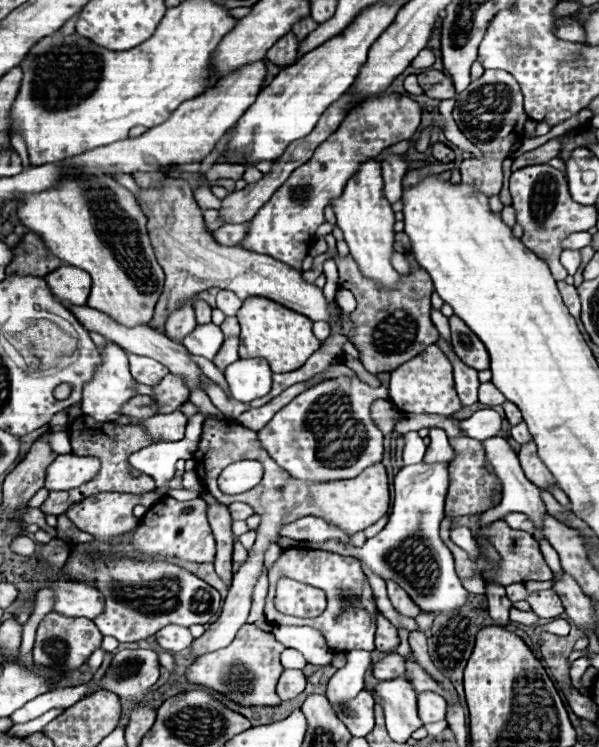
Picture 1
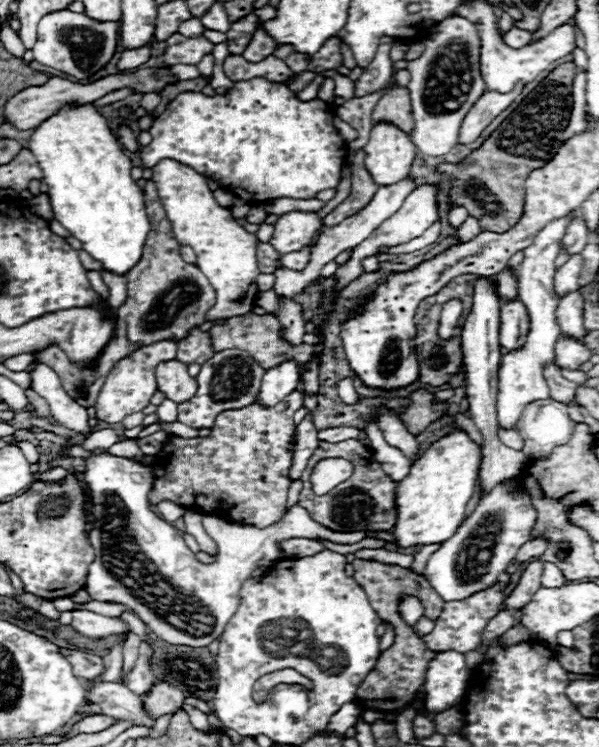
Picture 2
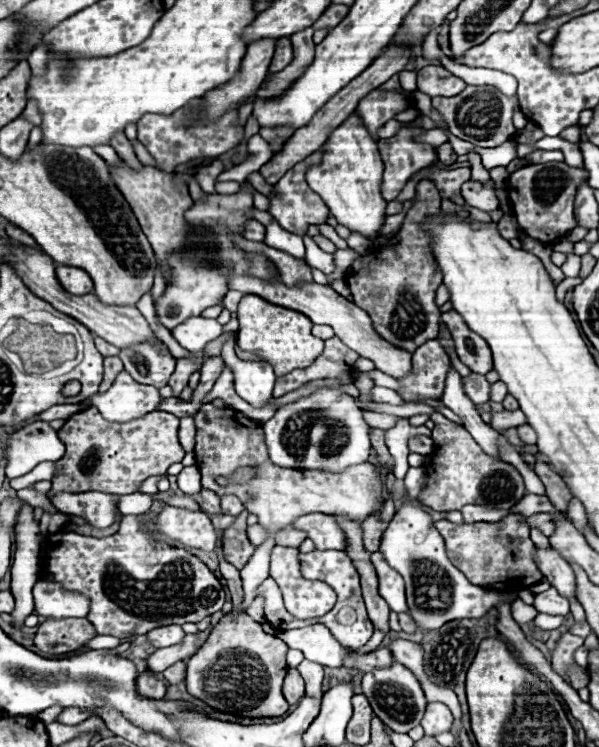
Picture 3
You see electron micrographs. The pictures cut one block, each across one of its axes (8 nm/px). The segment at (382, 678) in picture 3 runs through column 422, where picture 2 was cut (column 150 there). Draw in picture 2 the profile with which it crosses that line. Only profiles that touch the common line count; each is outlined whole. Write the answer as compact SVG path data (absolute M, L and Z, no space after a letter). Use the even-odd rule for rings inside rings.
M156 684L148 696L144 696L144 704L148 708L150 716L160 718L162 714L174 712L184 704L184 694L178 688L172 688L170 684Z

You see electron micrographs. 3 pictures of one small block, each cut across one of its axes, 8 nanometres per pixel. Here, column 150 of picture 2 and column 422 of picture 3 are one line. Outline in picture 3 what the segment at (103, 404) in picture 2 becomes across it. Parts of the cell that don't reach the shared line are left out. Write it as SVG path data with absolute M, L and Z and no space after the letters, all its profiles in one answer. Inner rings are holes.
M428 340L412 354L412 374L402 378L404 390L398 394L406 402L416 402L416 398L440 400L444 392L444 380L448 372L448 356L436 340Z

